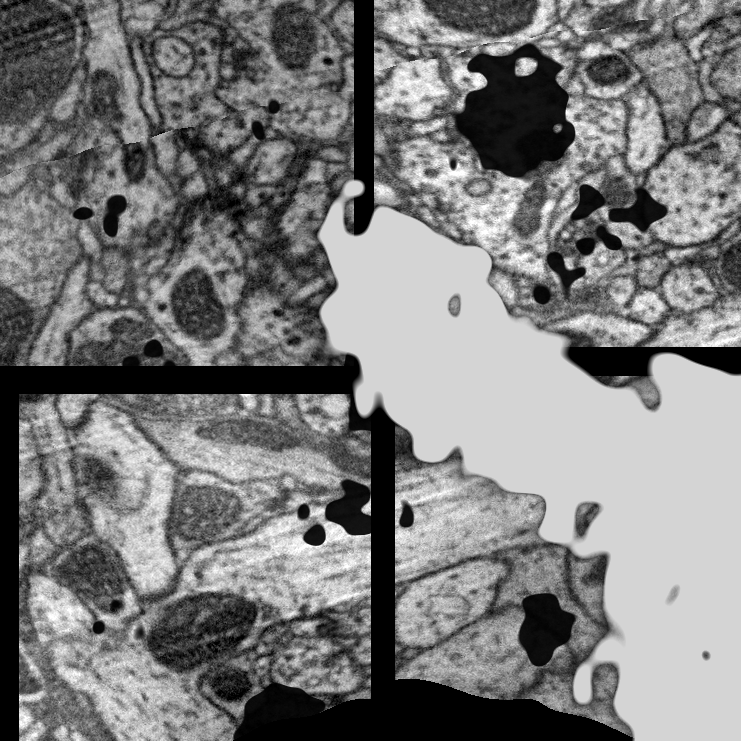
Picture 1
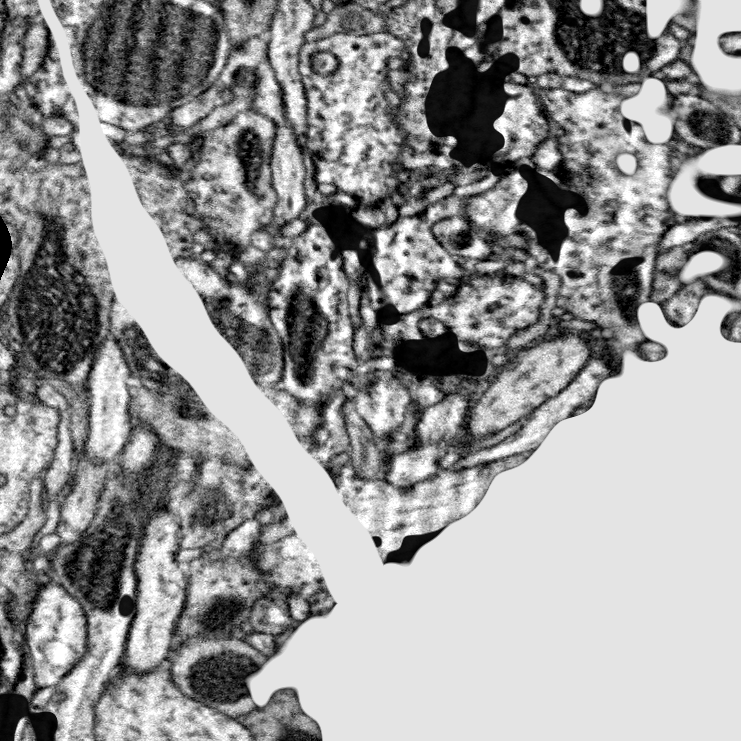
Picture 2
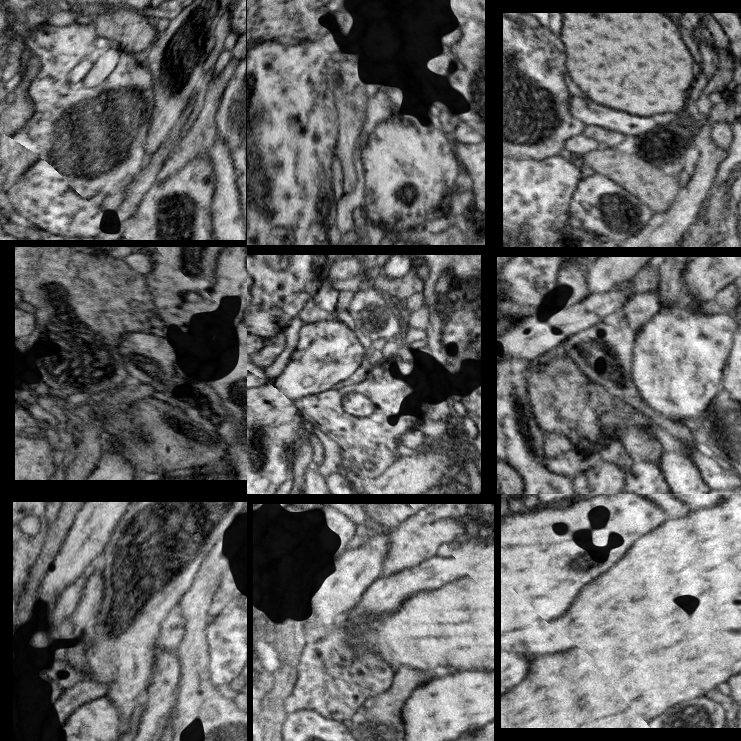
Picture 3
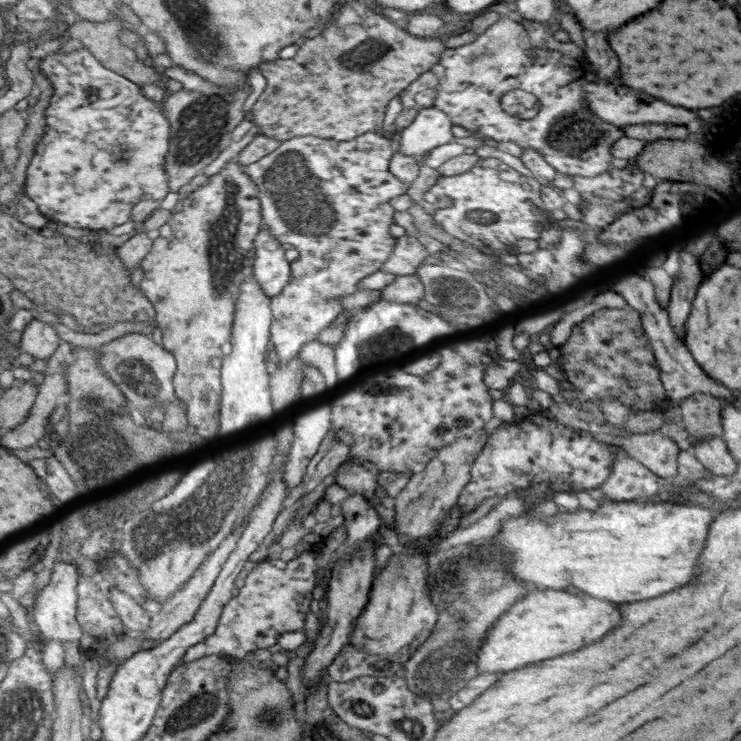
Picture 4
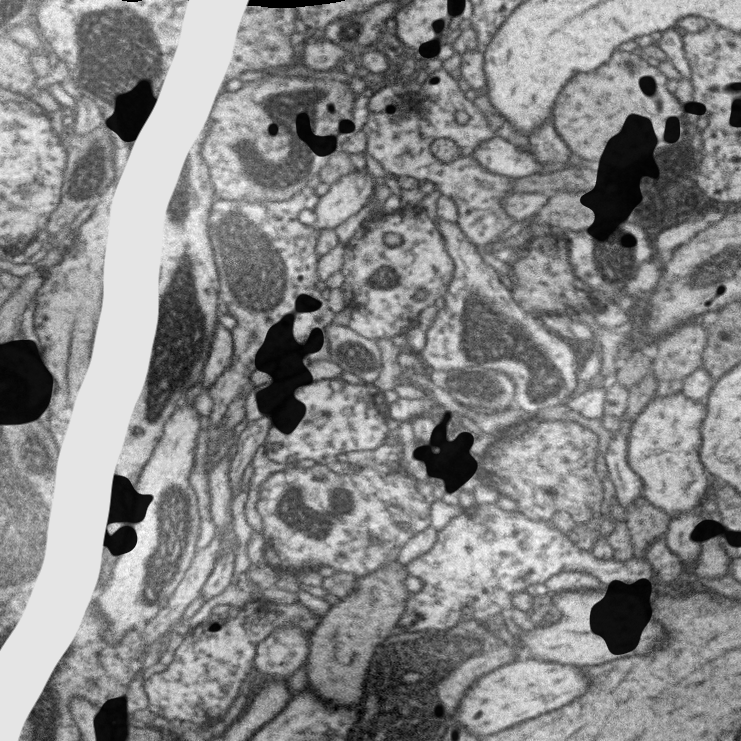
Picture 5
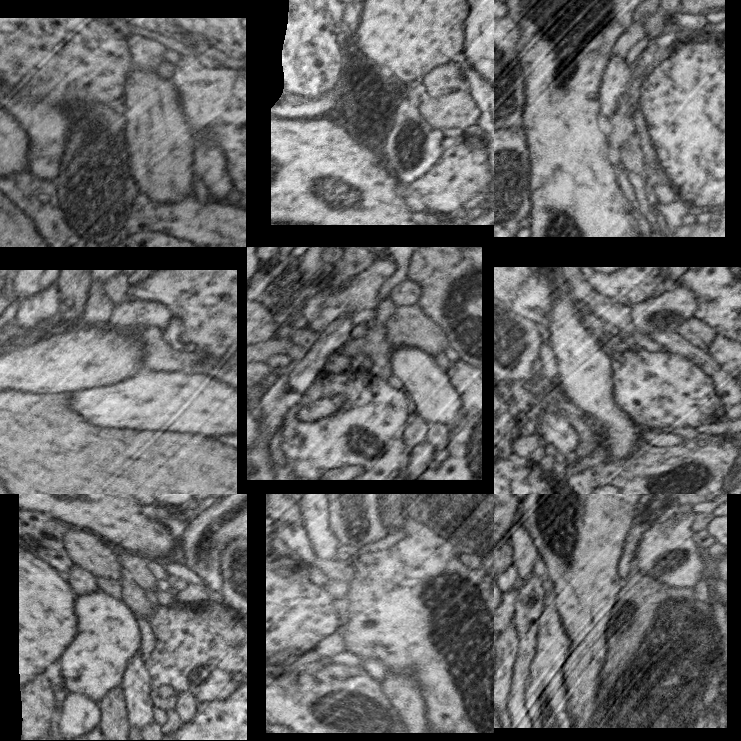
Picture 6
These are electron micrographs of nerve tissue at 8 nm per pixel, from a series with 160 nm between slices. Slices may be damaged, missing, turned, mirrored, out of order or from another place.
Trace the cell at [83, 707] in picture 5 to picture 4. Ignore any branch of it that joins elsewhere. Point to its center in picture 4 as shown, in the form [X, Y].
[131, 615]

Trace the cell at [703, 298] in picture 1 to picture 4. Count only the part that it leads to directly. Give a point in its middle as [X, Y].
[740, 434]

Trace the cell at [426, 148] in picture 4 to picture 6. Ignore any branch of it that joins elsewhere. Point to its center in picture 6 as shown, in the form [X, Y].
[433, 396]

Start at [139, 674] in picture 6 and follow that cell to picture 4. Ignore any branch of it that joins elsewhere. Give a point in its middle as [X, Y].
[683, 291]

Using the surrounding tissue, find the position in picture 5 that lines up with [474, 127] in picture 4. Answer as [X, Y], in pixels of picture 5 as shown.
[402, 176]

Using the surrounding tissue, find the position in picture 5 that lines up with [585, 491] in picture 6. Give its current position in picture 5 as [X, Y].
[403, 537]

